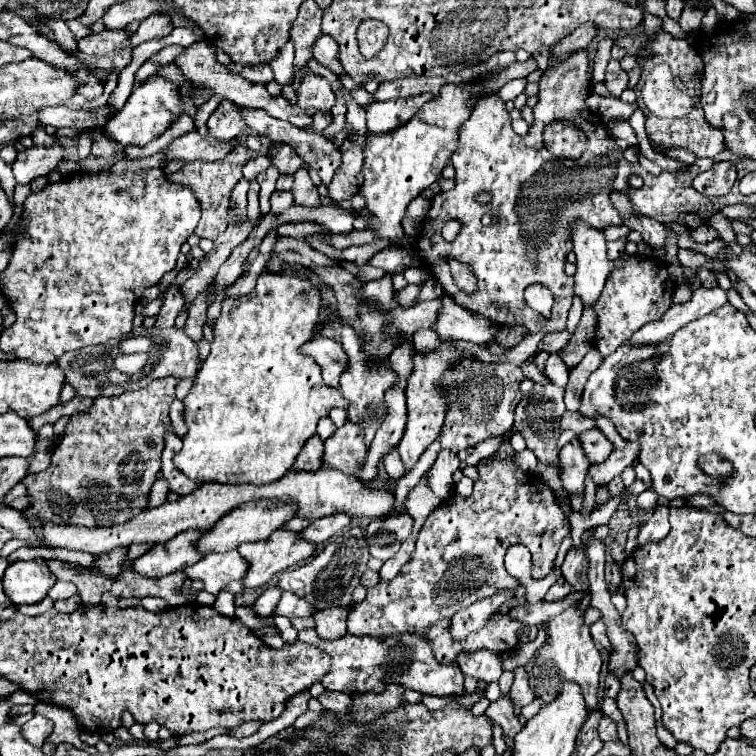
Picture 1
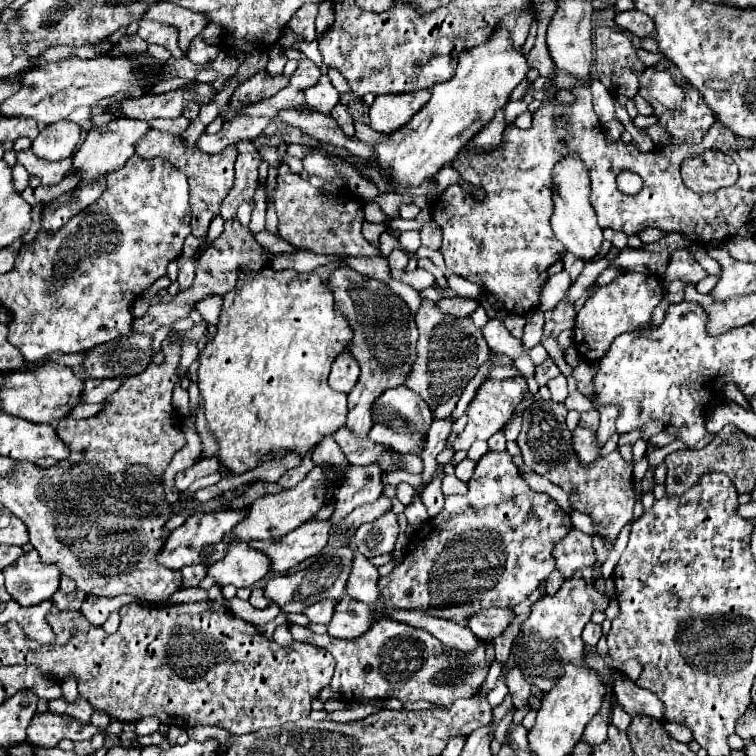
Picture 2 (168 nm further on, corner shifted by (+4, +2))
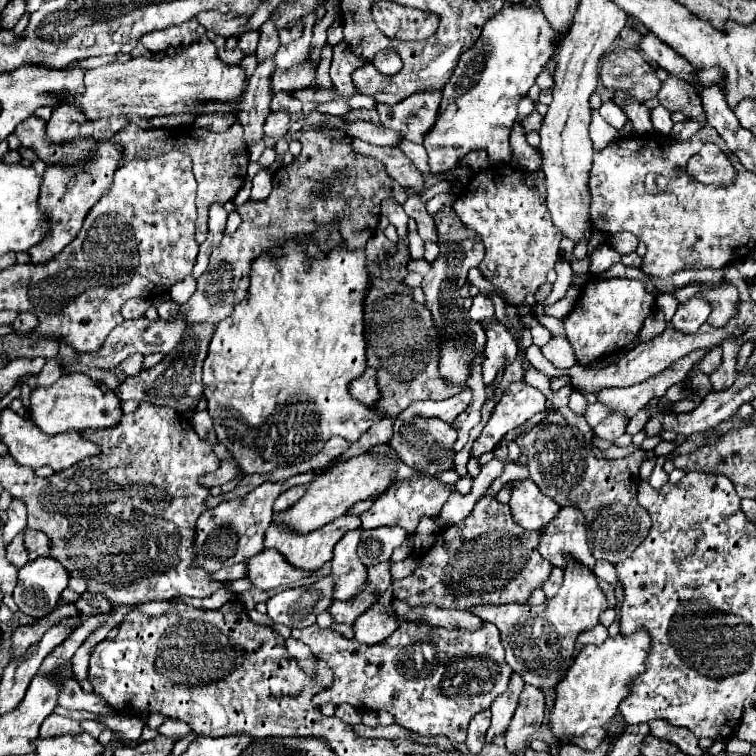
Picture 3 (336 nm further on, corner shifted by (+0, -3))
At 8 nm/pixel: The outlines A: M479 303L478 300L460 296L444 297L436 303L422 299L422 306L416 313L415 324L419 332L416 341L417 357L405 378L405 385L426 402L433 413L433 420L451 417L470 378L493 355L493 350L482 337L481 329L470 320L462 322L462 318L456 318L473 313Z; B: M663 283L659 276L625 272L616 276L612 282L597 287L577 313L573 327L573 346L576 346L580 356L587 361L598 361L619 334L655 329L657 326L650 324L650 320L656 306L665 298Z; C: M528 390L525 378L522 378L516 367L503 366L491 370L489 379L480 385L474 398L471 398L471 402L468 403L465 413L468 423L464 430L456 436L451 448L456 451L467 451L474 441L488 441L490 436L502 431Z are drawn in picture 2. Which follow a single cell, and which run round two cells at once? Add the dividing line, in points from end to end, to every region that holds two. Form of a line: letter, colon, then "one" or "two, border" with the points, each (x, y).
A: two, border (435, 303), (442, 312), (457, 316)
B: one
C: two, border (519, 375), (504, 378), (489, 379)

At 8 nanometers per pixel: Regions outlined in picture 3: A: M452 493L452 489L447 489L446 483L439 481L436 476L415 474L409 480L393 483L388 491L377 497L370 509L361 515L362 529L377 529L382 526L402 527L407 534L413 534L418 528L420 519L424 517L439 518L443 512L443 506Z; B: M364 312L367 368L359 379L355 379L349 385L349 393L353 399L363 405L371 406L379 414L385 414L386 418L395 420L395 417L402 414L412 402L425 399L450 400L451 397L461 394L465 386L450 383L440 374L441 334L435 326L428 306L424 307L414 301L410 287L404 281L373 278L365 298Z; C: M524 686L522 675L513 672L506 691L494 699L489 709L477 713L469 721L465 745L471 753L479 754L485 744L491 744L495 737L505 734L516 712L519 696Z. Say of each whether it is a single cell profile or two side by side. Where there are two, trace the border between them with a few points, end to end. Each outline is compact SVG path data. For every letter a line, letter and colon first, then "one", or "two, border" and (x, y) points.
A: one
B: two, border (367, 366), (369, 365), (376, 374), (376, 383), (380, 393), (380, 397), (372, 407)
C: two, border (490, 708), (490, 724), (484, 736), (485, 743)

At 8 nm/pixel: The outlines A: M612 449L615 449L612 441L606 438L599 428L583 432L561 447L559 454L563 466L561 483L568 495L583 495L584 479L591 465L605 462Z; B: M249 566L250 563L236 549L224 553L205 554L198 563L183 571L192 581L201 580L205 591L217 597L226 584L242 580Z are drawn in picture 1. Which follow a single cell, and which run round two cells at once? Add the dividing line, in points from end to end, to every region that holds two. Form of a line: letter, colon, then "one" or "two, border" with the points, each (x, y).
A: two, border (578, 436), (585, 457), (591, 464)
B: one

